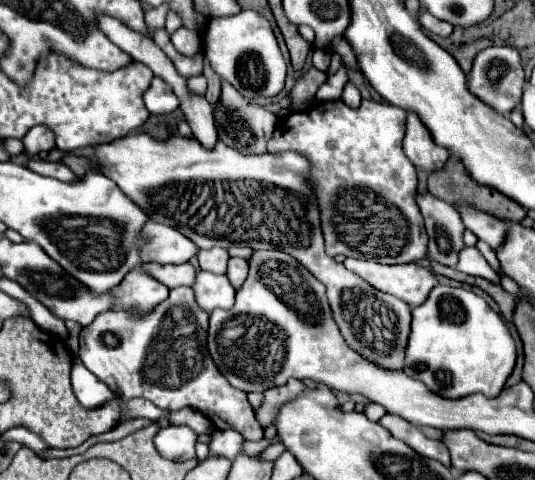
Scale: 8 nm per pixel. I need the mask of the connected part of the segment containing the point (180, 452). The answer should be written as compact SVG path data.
M164 427L158 431L154 437L154 447L156 451L170 459L170 461L188 461L194 459L194 443L196 443L196 433L188 427Z

